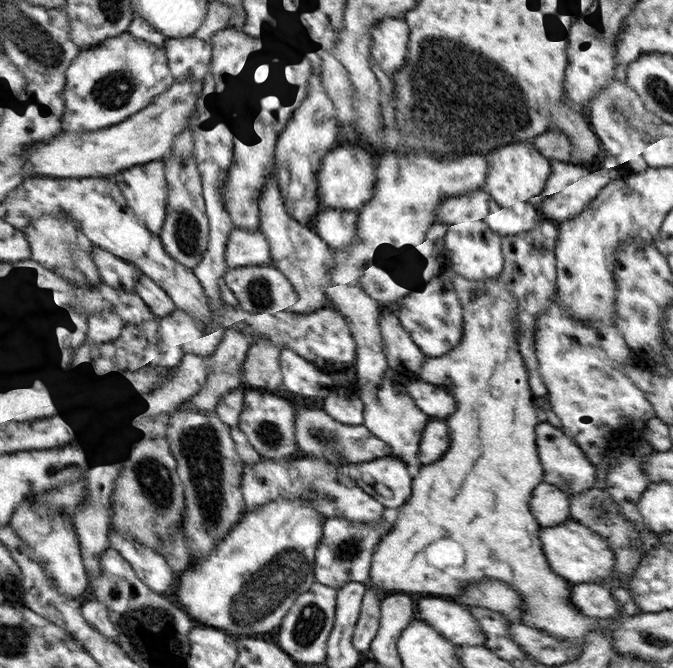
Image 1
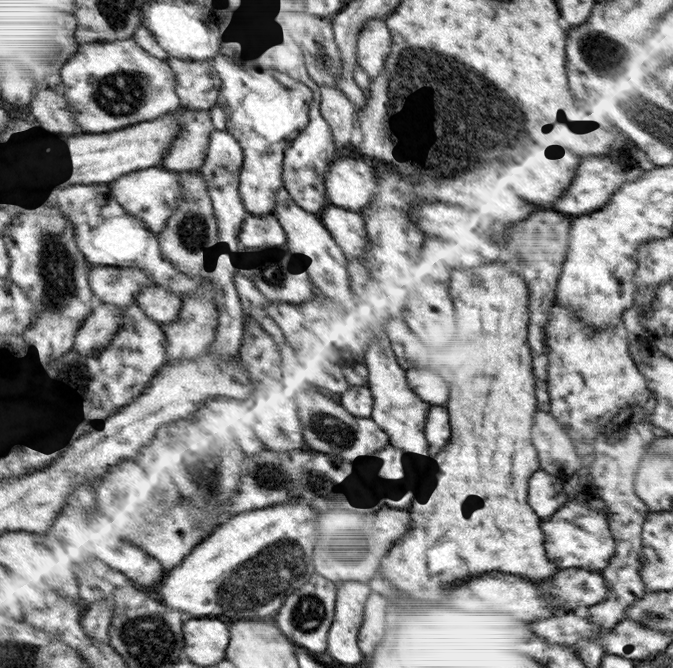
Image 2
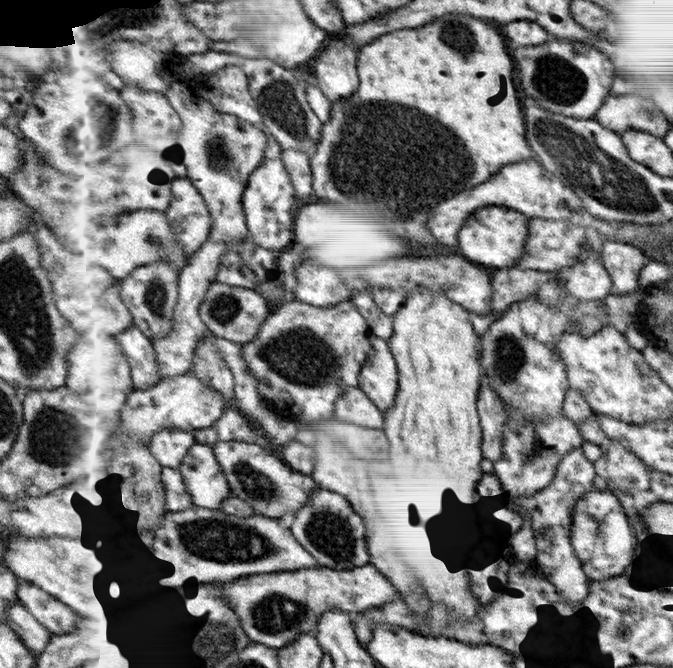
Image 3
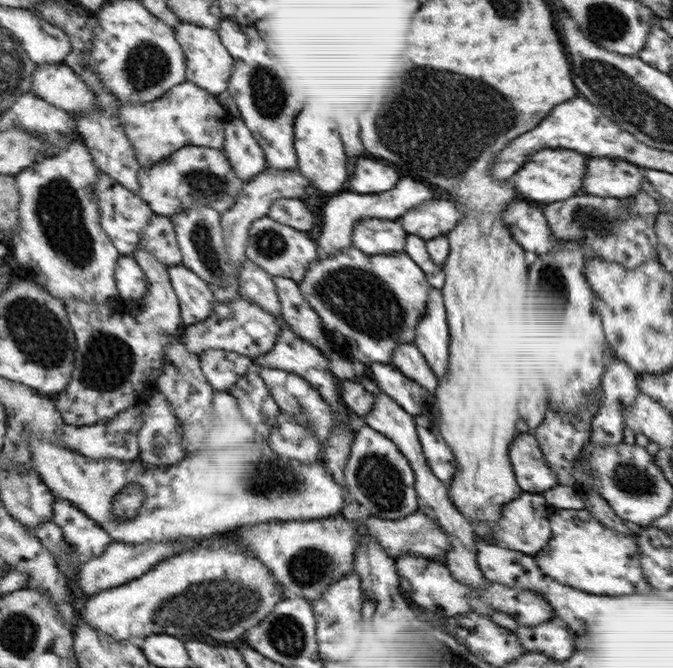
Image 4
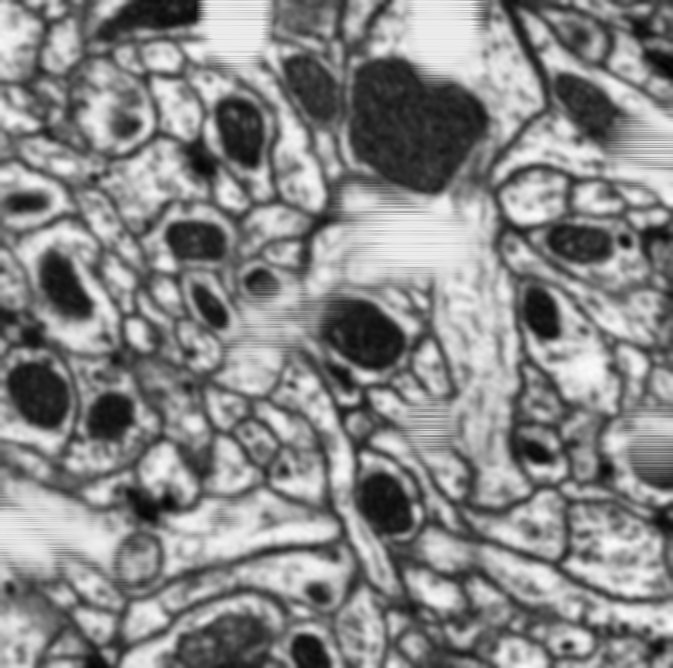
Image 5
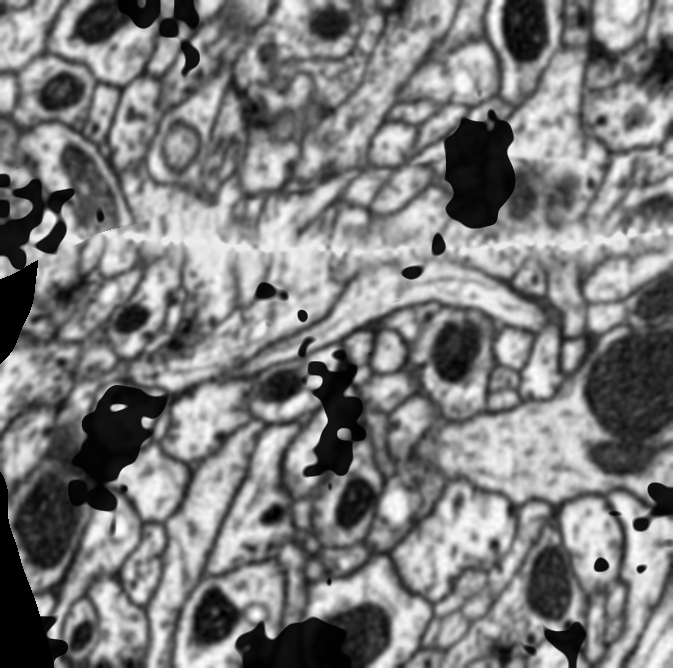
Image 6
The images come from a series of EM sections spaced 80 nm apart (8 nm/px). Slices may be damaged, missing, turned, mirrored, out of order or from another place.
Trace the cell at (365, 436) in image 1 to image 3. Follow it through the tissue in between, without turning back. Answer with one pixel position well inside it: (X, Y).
(257, 475)

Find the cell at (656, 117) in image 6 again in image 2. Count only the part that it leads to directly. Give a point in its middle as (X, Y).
(113, 86)

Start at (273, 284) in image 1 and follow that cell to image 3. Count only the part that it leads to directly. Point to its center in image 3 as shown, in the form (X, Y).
(237, 315)

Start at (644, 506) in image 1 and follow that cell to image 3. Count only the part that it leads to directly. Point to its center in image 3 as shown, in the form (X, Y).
(600, 533)

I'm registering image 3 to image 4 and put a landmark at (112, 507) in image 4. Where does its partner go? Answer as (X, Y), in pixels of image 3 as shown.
(68, 579)

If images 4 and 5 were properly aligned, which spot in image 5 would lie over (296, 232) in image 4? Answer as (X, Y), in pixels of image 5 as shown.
(284, 271)

